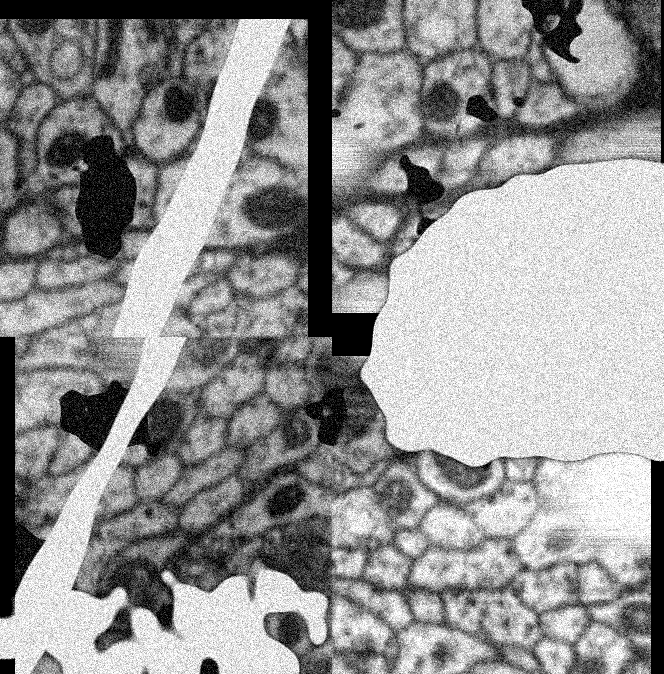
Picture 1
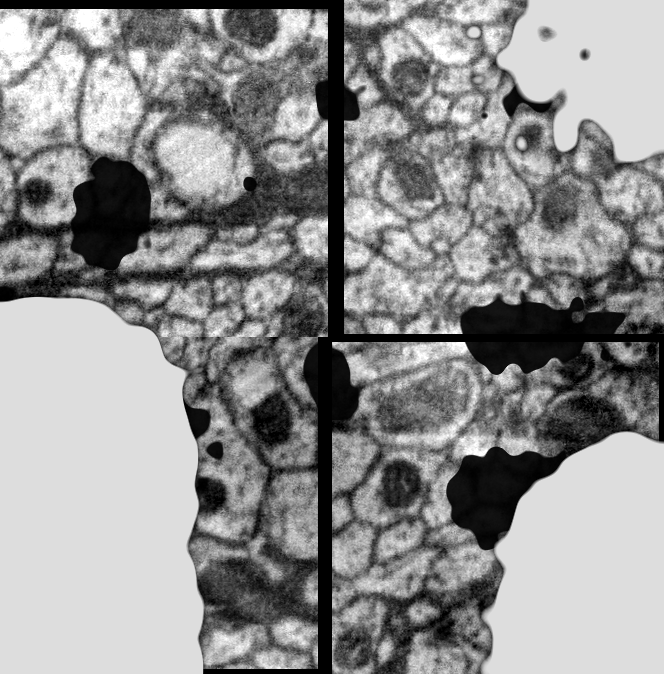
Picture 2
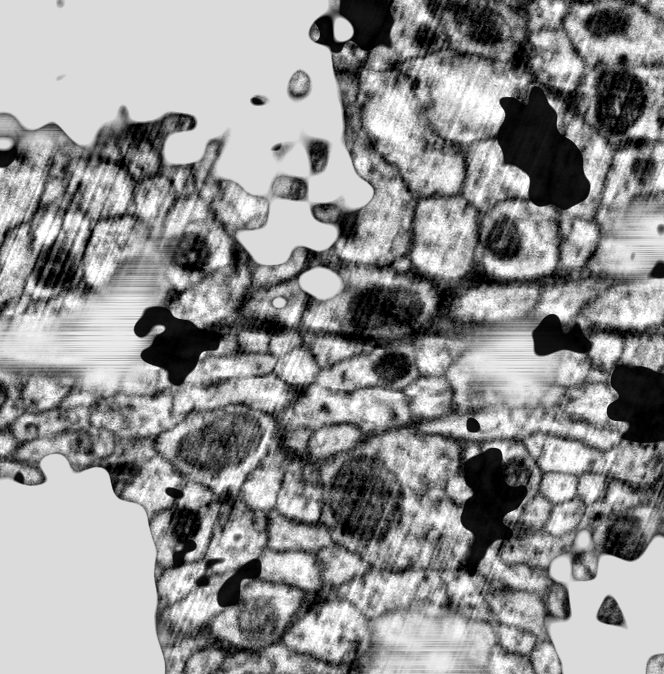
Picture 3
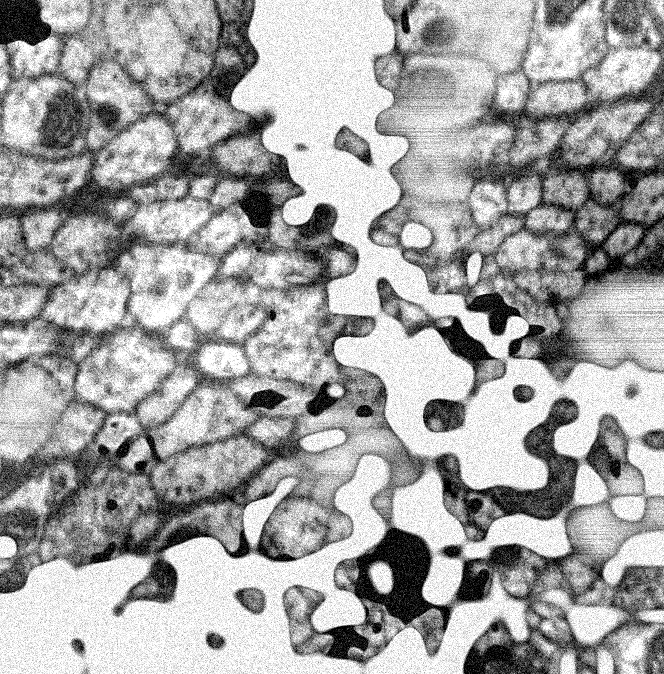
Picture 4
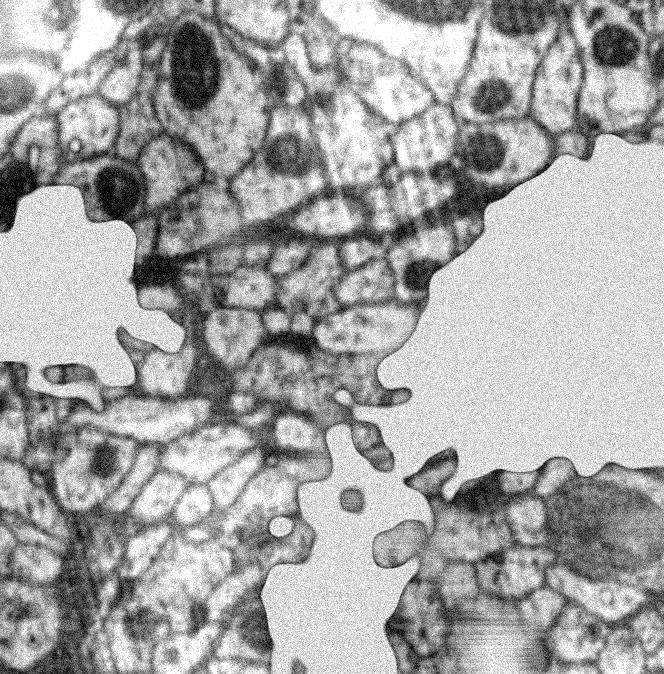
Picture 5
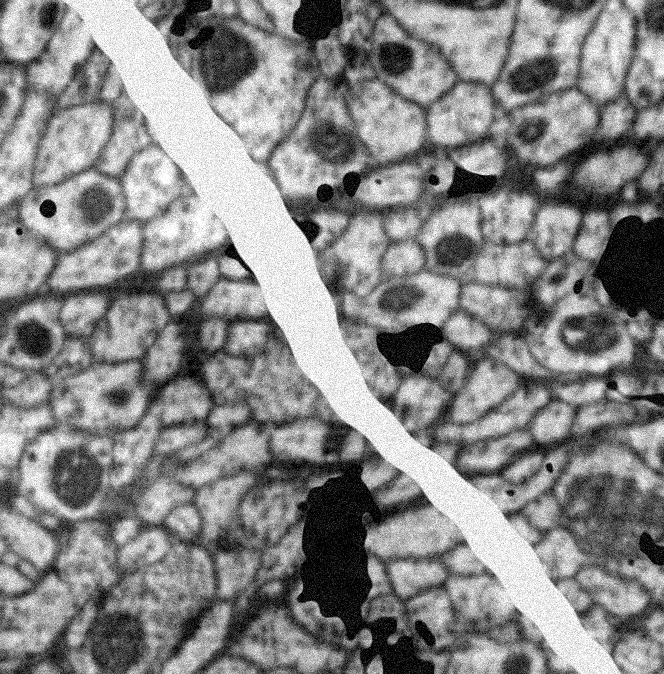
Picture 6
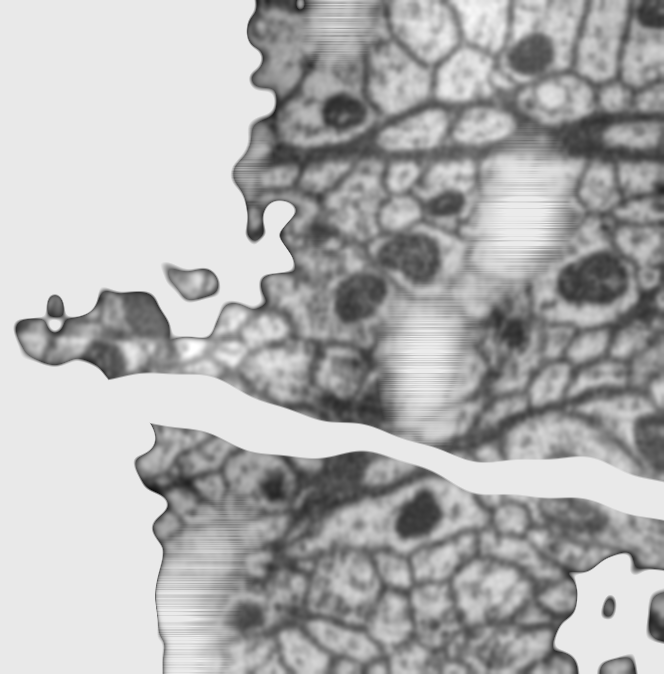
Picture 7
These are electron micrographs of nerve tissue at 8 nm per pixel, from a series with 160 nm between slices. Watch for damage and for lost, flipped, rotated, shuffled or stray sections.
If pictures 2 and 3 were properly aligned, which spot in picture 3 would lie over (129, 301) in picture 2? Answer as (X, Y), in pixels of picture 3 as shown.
(578, 361)

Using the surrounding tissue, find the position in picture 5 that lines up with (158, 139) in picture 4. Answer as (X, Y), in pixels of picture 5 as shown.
(205, 216)

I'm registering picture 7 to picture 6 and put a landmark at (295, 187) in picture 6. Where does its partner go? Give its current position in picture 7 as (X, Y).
(284, 144)

